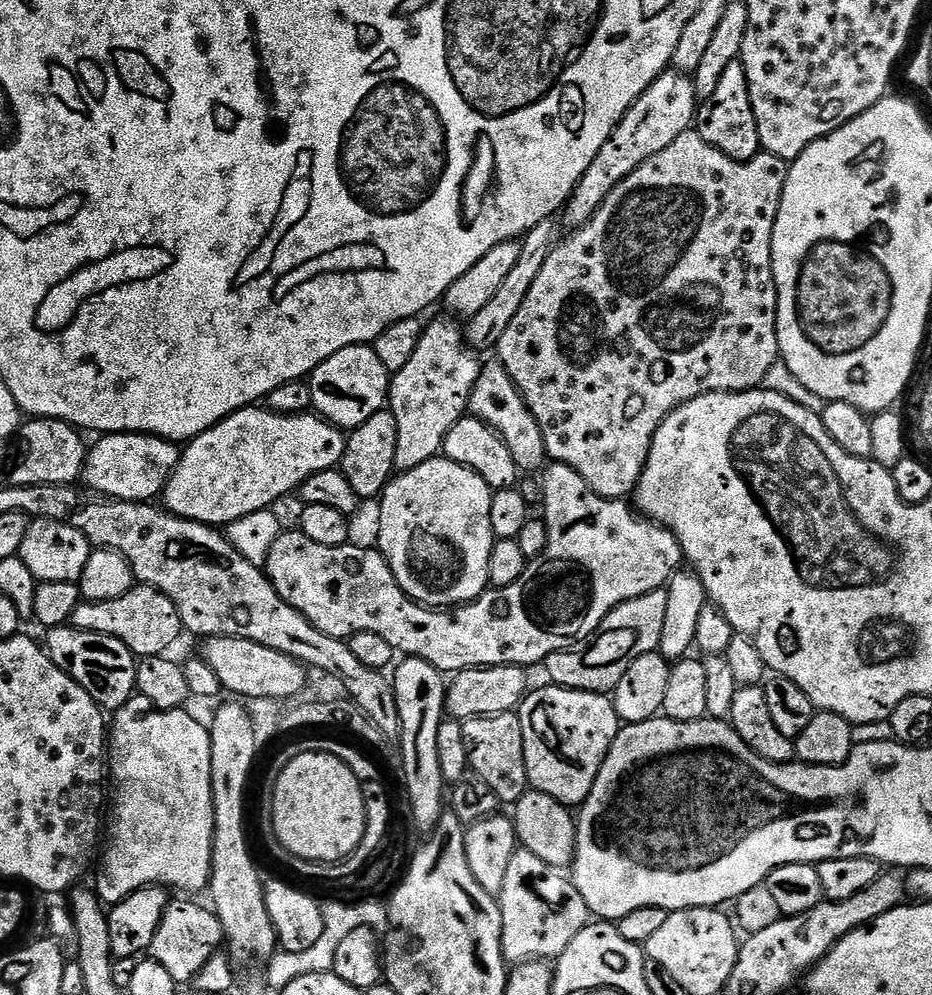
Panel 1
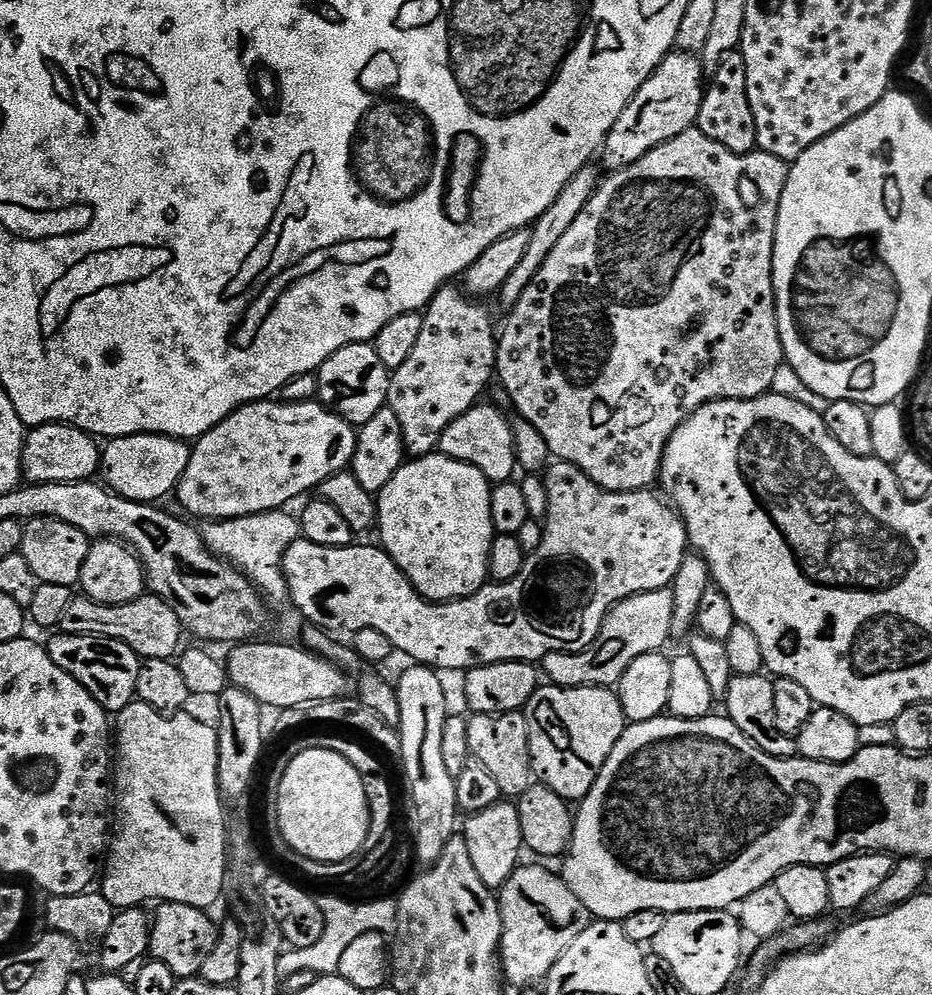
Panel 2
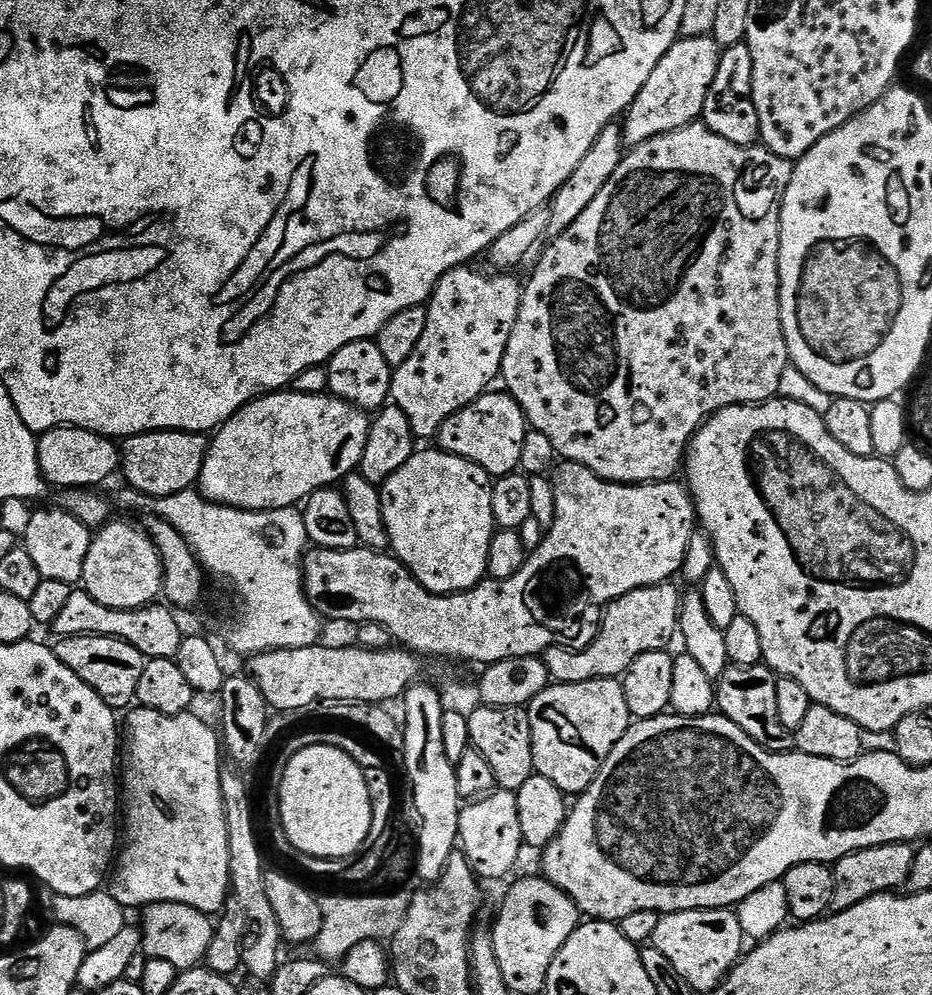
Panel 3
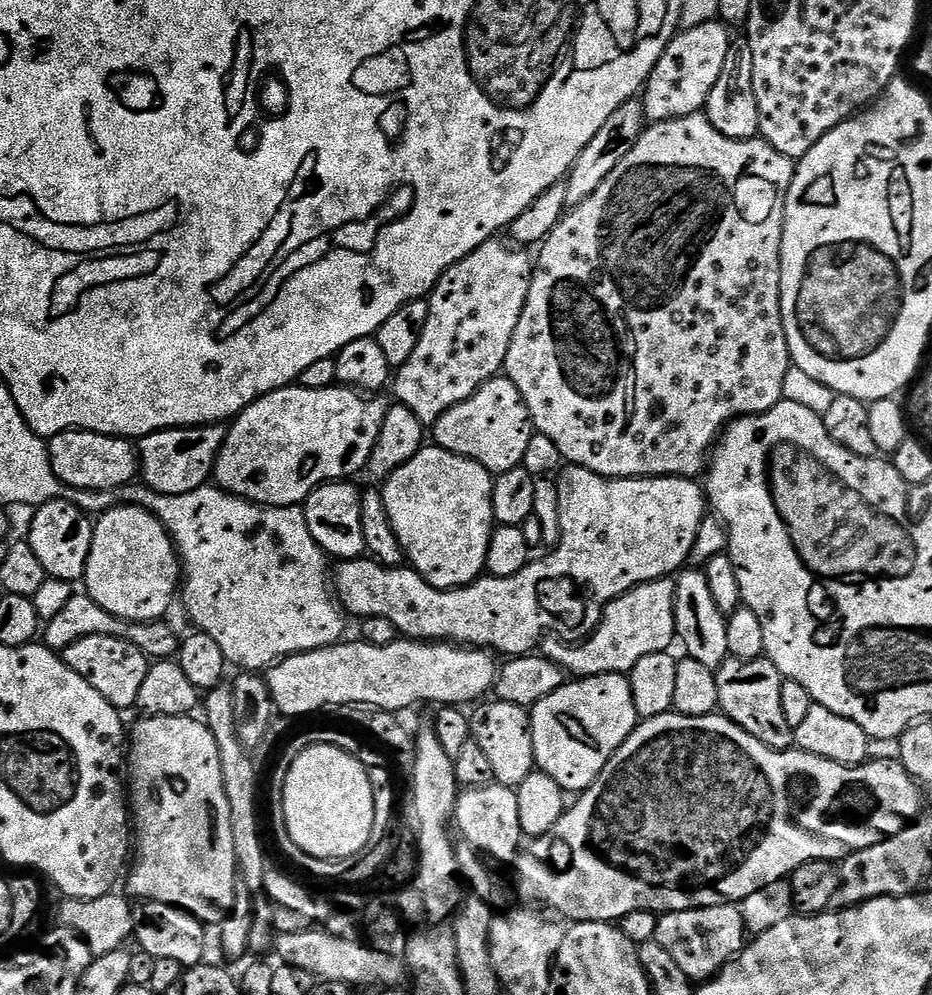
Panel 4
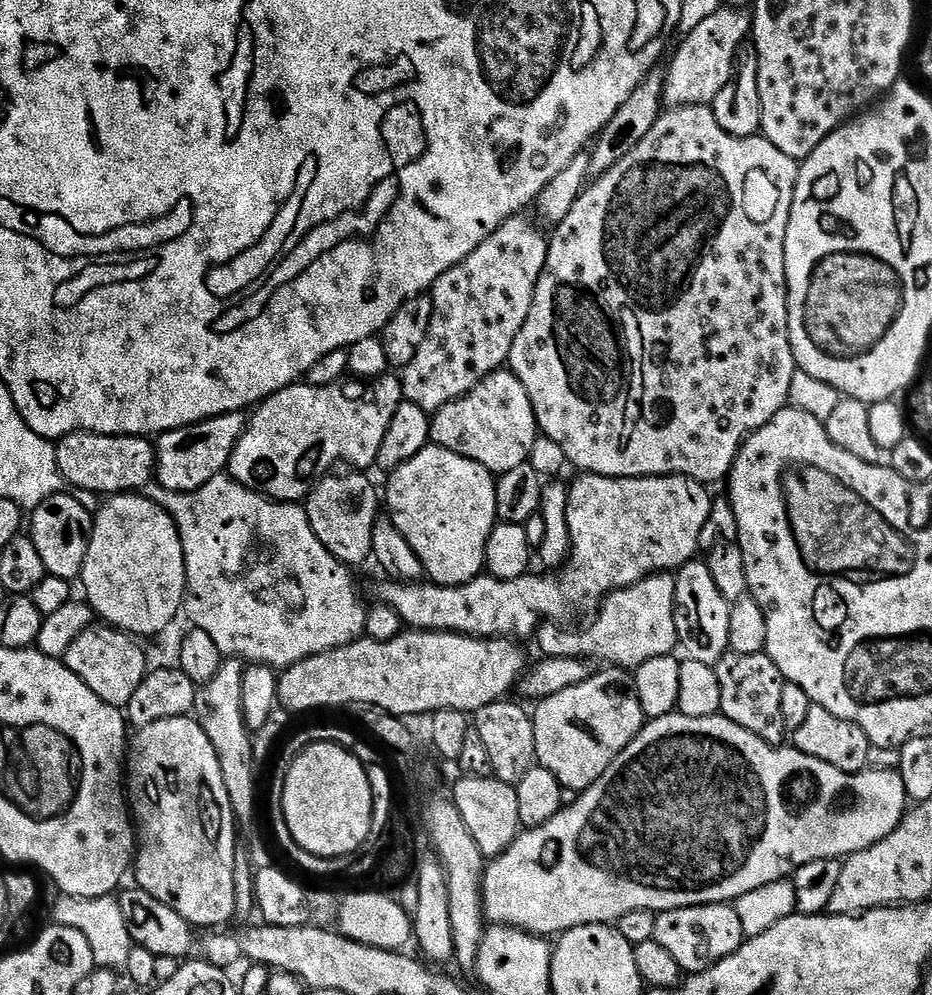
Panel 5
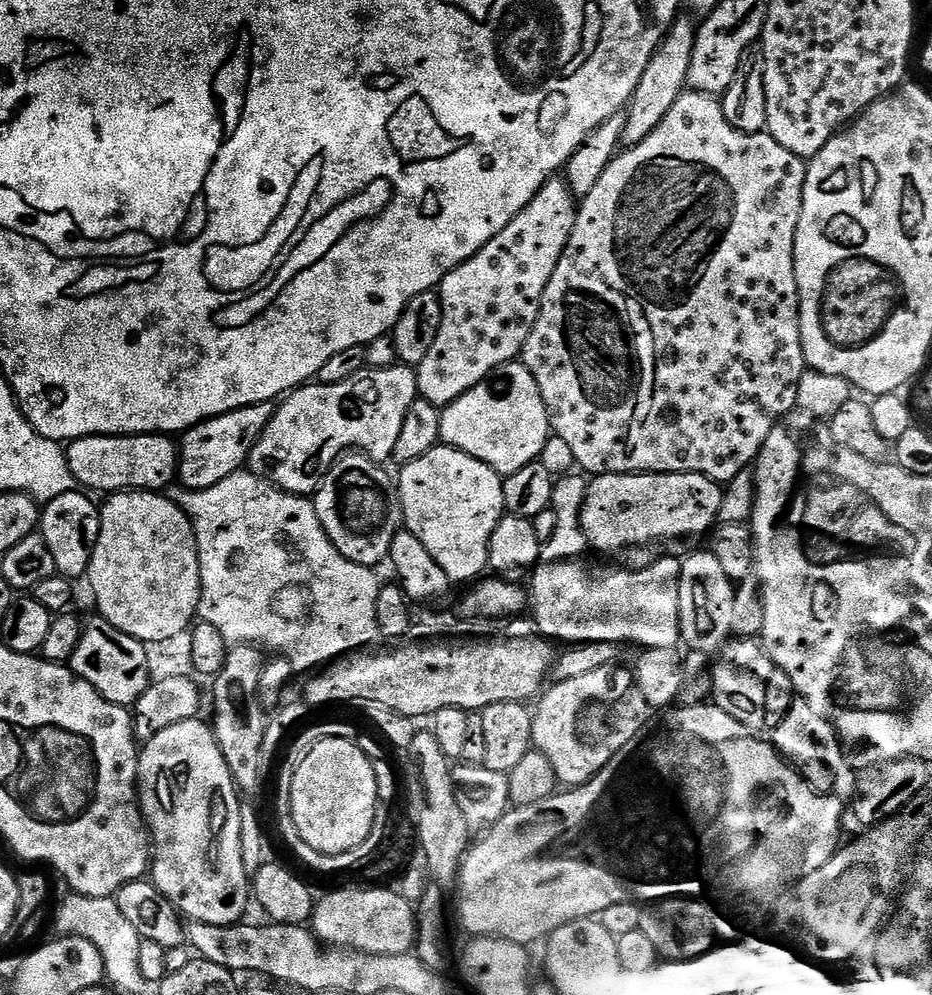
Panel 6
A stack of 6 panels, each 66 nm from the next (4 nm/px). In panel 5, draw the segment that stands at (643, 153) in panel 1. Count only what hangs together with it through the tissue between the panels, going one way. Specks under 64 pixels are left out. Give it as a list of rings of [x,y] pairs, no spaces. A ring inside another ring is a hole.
[[[720,7],[700,25],[694,26],[676,48],[664,72],[664,101],[668,106],[682,104],[711,105],[712,99],[730,82],[734,58],[741,44],[749,39],[752,30],[751,11],[743,8]]]

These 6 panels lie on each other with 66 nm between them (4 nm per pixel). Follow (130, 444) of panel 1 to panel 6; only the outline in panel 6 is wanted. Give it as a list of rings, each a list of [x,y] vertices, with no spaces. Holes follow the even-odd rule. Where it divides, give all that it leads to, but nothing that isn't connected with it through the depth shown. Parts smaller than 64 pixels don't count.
[[[271,403],[258,404],[251,408],[235,408],[233,412],[227,412],[221,416],[211,416],[208,420],[202,421],[201,424],[195,424],[189,428],[187,432],[183,433],[182,443],[178,448],[179,483],[186,488],[209,488],[222,482],[222,478],[241,471],[248,459],[249,449],[256,443],[260,431],[268,424],[268,419],[272,417],[273,411]]]

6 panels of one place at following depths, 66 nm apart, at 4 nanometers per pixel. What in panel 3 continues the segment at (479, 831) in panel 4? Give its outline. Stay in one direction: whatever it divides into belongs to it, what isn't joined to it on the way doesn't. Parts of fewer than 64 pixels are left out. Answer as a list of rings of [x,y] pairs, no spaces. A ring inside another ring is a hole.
[[[497,790],[486,798],[465,803],[460,809],[459,847],[481,881],[500,880],[516,868],[520,851],[526,845],[522,825],[518,823],[518,802],[514,792]]]

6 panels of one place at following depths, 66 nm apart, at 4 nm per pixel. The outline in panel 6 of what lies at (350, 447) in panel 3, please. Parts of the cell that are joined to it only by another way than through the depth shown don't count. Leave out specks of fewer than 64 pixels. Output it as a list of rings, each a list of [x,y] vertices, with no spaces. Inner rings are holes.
[[[399,362],[385,368],[361,367],[360,371],[350,378],[333,384],[308,382],[301,387],[293,388],[275,405],[268,424],[260,431],[256,443],[249,449],[247,471],[262,477],[263,480],[269,480],[275,488],[280,488],[284,492],[308,494],[314,488],[312,475],[320,464],[320,455],[327,448],[344,448],[347,444],[353,444],[356,447],[353,449],[359,450],[363,455],[371,456],[377,462],[384,462],[384,459],[387,461],[392,455],[394,442],[401,433],[406,410],[417,399],[415,371],[409,365]]]

